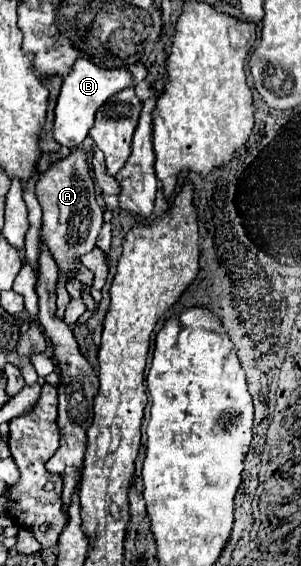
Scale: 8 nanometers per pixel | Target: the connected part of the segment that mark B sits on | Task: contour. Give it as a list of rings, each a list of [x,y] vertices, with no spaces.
[[[78,58],[74,62],[74,68],[70,74],[66,74],[58,100],[56,100],[56,108],[54,108],[54,130],[52,136],[60,146],[66,148],[76,148],[84,142],[84,138],[88,136],[92,124],[94,124],[94,114],[96,110],[114,94],[120,92],[122,88],[126,88],[132,82],[132,76],[126,68],[116,68],[116,70],[108,70],[108,68],[100,68],[96,66],[92,60],[88,58]]]

